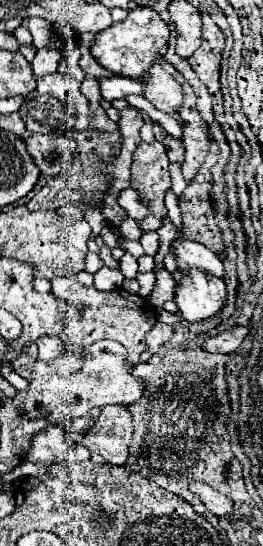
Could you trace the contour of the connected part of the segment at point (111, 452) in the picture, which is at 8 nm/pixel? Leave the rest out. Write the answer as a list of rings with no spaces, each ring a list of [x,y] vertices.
[[[105,406],[95,424],[87,430],[83,444],[101,454],[105,462],[123,466],[129,458],[133,418],[125,406]]]

